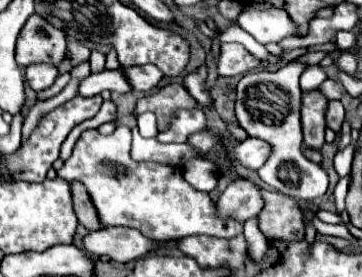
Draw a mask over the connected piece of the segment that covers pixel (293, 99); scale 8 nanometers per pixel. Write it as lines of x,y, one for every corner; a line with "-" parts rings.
289,62
287,66
279,68
277,72
261,70
261,72
247,72
237,84
237,102
235,102
235,116
241,128
247,130
249,136
271,140
273,154
269,156
267,164
259,168
259,178
275,188
277,192
291,196
295,200
313,200
323,196
329,186
329,178
325,170
307,160
301,154
301,88
299,76
305,70
301,62

